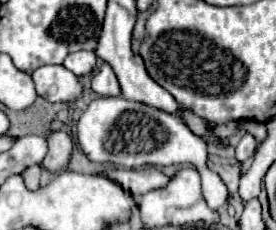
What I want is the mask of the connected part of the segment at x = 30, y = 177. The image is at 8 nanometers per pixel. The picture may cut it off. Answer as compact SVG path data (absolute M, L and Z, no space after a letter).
M32 166L32 168L28 168L28 170L22 174L28 190L38 190L38 188L40 188L40 174L42 174L42 168L40 168L40 166Z

